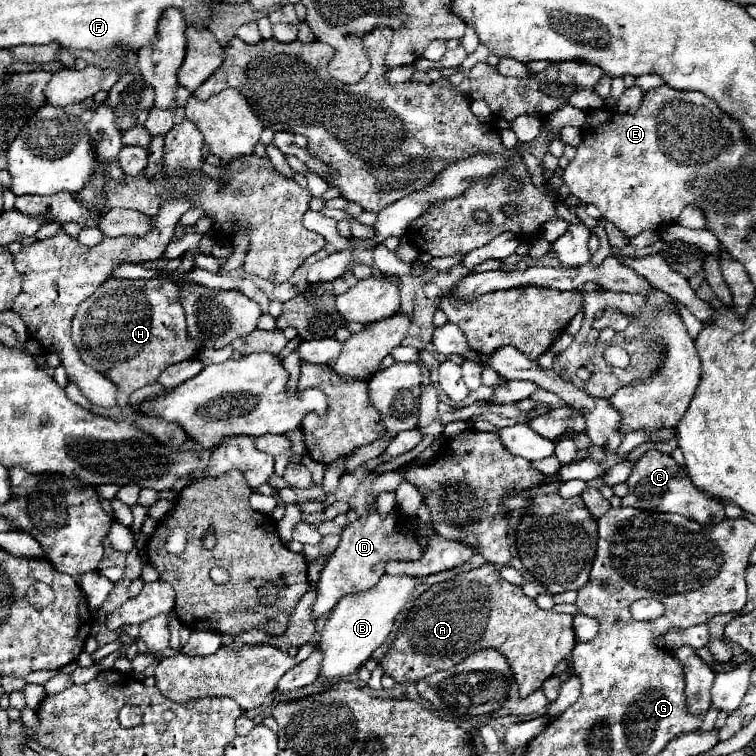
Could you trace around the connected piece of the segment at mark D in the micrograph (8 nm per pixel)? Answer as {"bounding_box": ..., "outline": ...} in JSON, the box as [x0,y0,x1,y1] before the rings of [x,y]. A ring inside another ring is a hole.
{"bounding_box":[310,510,422,620],"outline":[[[370,510],[368,516],[358,518],[354,524],[348,524],[342,532],[340,546],[336,548],[334,556],[328,560],[320,574],[320,582],[316,586],[318,598],[310,610],[312,620],[320,620],[328,616],[330,610],[348,594],[366,592],[376,586],[380,576],[384,574],[384,566],[388,560],[418,560],[422,556],[420,546],[416,546],[412,536],[402,536],[398,530],[398,512],[388,516],[386,520],[376,512]]]}

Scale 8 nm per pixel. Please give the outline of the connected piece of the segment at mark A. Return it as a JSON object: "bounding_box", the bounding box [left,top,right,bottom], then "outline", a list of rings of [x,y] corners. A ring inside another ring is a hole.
{"bounding_box":[381,566,576,698],"outline":[[[482,566],[470,572],[462,572],[446,582],[434,584],[428,590],[424,590],[416,600],[414,606],[408,610],[404,624],[400,626],[392,646],[388,648],[381,666],[388,676],[392,676],[396,682],[418,682],[438,670],[450,670],[458,662],[462,662],[466,656],[482,650],[482,648],[494,648],[500,654],[506,656],[508,666],[516,678],[520,698],[530,696],[532,692],[540,690],[544,680],[548,680],[558,666],[558,662],[566,660],[570,652],[576,646],[576,636],[572,628],[572,616],[570,614],[556,614],[554,610],[542,610],[536,606],[532,598],[528,598],[520,586],[514,586],[506,582],[496,566]],[[482,616],[488,616],[482,632]]]}

